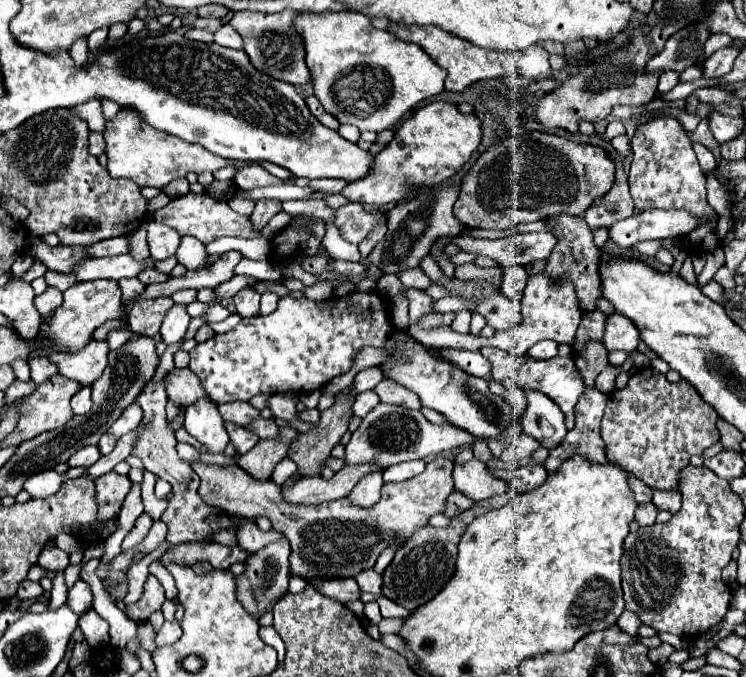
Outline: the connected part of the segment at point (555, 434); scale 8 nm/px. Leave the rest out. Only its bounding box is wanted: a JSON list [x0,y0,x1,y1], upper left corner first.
[521,389,567,449]

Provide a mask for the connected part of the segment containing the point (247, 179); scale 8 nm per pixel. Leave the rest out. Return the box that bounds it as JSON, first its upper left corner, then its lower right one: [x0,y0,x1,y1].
[233,163,283,191]

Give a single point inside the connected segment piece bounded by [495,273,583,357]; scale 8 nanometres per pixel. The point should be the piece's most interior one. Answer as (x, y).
(550, 311)

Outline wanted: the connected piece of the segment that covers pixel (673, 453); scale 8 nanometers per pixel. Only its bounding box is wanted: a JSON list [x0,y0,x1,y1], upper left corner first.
[601,367,717,491]

